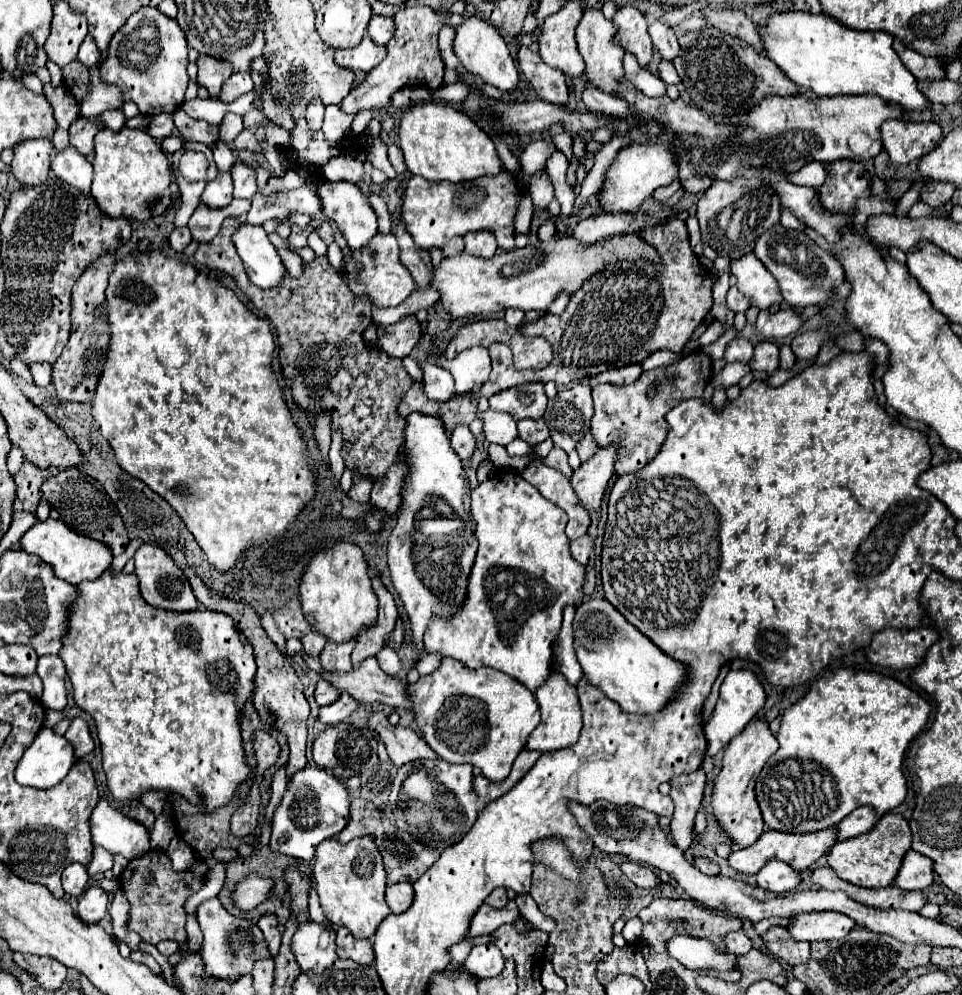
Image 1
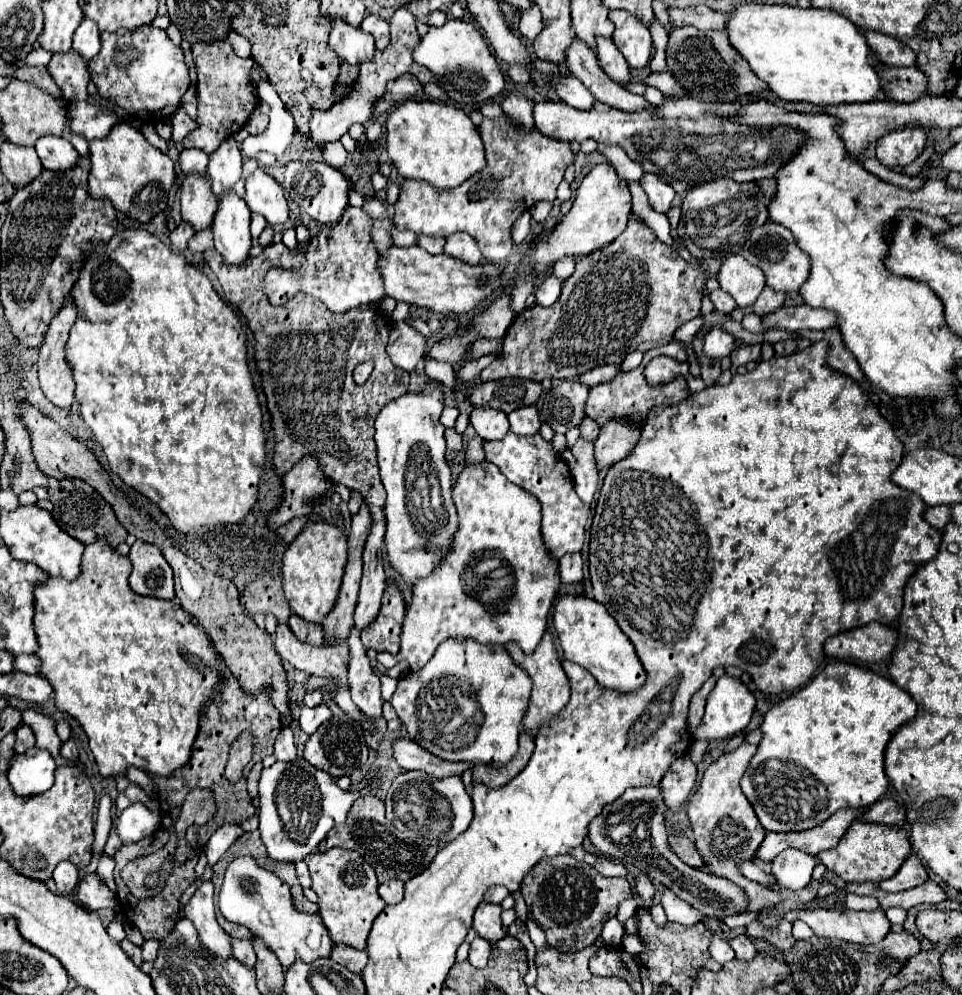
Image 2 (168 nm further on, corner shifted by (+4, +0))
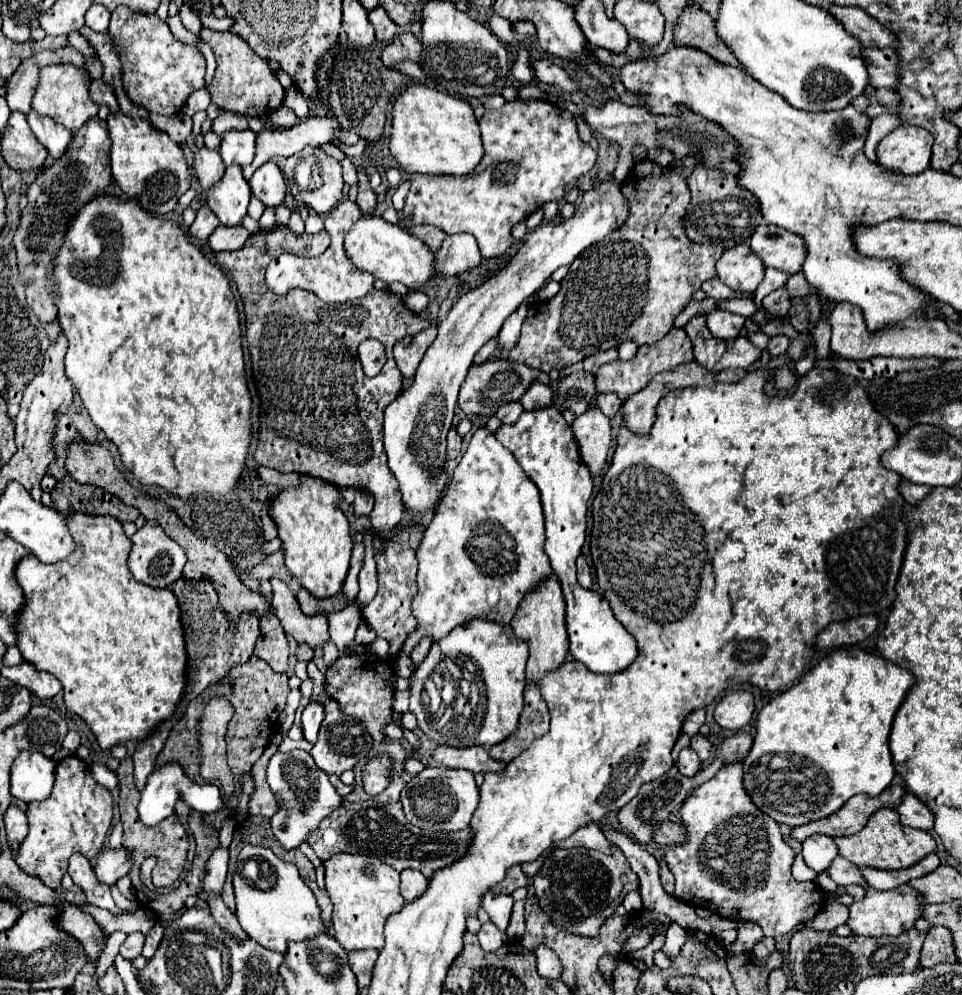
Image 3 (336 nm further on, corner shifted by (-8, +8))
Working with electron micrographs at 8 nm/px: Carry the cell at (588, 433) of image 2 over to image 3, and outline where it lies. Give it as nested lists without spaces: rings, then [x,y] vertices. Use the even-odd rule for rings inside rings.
[[[604,392],[604,394],[600,394],[596,402],[598,402],[598,408],[600,408],[608,418],[612,418],[612,416],[620,410],[620,406],[622,406],[622,400],[618,400],[618,396],[614,396],[614,392]]]

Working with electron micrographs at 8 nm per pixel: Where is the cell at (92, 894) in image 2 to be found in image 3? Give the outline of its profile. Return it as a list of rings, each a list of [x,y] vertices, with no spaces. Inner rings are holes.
[[[104,848],[98,856],[96,856],[96,876],[100,882],[104,884],[114,884],[116,880],[120,880],[122,876],[126,876],[132,868],[132,862],[130,860],[130,854],[126,848]]]

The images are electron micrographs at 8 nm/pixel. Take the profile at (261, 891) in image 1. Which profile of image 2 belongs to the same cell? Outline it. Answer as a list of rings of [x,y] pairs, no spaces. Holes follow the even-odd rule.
[[[242,856],[228,866],[220,890],[220,912],[226,920],[250,928],[254,938],[262,938],[284,968],[290,968],[296,958],[304,962],[330,958],[332,938],[320,916],[296,912],[290,900],[290,888],[270,870],[260,868],[254,858]]]

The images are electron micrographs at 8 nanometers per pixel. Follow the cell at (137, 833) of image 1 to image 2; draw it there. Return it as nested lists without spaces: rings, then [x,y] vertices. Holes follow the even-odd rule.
[[[132,804],[120,812],[114,822],[114,830],[122,838],[122,842],[140,842],[156,832],[160,824],[160,816],[148,810],[144,804]]]

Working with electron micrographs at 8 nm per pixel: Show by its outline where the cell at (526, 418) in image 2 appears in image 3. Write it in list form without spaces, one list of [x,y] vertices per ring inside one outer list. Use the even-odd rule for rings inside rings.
[[[538,382],[538,384],[530,384],[530,388],[524,392],[522,396],[522,406],[524,410],[538,410],[538,408],[546,408],[552,404],[552,388]]]

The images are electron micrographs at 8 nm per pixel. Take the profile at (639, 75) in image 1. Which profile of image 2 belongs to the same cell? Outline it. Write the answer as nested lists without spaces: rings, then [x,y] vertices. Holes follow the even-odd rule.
[[[598,38],[598,62],[602,66],[602,70],[620,86],[628,86],[630,84],[630,66],[626,62],[626,58],[622,56],[622,52],[618,52],[618,48],[614,46],[614,42],[610,38]]]

